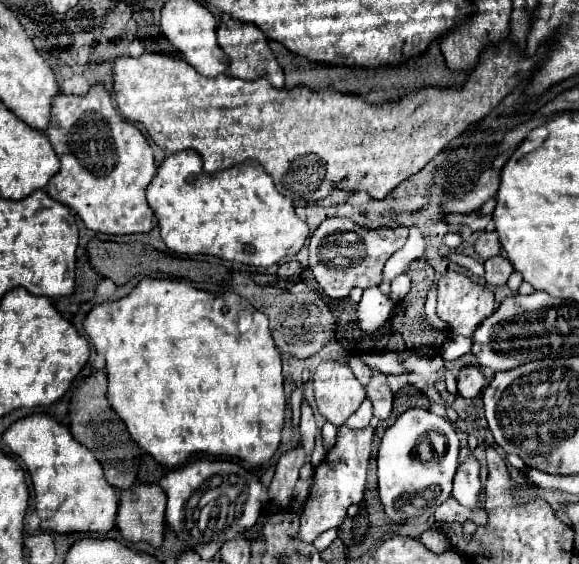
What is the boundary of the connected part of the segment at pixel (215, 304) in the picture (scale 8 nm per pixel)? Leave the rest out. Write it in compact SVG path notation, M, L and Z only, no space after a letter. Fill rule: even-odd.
M143 278L139 286L125 298L117 302L105 302L93 306L93 310L87 314L83 328L87 336L91 338L95 350L105 356L107 360L107 380L109 380L109 396L111 396L111 408L115 408L117 416L125 422L131 438L149 452L161 466L167 468L179 468L187 464L195 456L231 456L239 458L243 462L249 462L251 468L263 468L269 464L273 454L277 452L281 444L281 430L285 424L285 394L283 394L283 374L281 374L281 354L275 348L269 332L269 322L263 312L255 310L245 298L227 292L223 296L215 296L211 292L203 292L193 288L187 282L179 280L157 280L157 278ZM240 316L247 316L252 320L249 330L241 330L237 325Z

